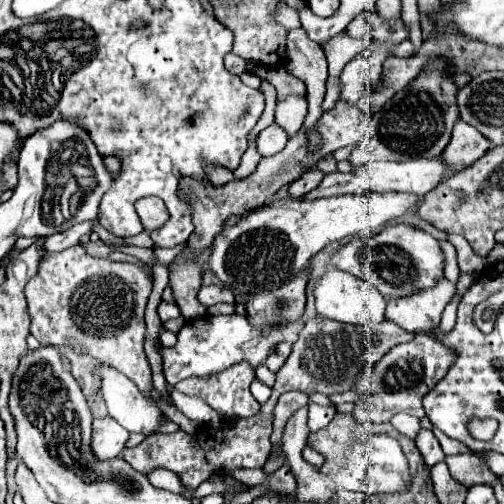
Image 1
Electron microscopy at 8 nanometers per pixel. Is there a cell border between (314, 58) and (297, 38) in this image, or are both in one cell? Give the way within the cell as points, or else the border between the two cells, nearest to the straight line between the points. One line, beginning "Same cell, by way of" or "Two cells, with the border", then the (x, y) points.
Same cell, by way of (304, 49)

